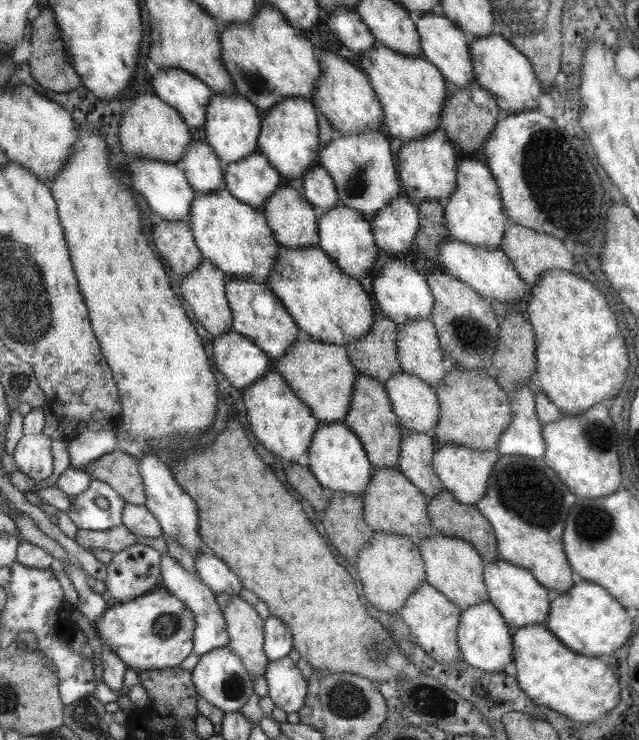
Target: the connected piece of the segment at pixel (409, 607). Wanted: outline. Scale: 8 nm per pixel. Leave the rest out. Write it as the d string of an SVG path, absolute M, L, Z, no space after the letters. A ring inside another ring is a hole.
M423 581L415 587L415 591L409 595L407 601L403 601L401 609L398 610L400 619L409 627L415 642L433 657L433 661L438 664L448 666L456 662L459 657L458 646L458 626L459 626L459 607L452 603L450 599L435 590L435 587Z

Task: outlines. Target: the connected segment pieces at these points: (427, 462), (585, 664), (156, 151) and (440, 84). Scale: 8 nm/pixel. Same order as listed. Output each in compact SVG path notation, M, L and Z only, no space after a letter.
M408 431L403 435L403 444L399 445L399 461L395 467L429 499L443 491L441 480L431 467L433 456L431 435Z
M542 623L521 626L511 632L514 644L513 666L517 671L516 684L532 702L557 711L575 722L593 722L607 710L615 708L619 688L613 672L599 657L575 653Z
M144 91L129 101L129 107L123 109L119 122L121 152L130 159L159 159L178 164L187 151L187 145L193 143L189 126L182 115L157 95Z
M377 42L369 51L361 53L358 58L361 71L370 80L370 84L378 96L379 104L382 106L384 130L395 143L407 143L423 137L439 127L439 117L443 110L443 101L447 100L449 86L434 63L430 63L422 56L403 55Z

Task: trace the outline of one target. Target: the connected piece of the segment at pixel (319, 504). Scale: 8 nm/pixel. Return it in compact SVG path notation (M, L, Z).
M288 463L283 468L285 468L283 472L287 482L311 504L317 514L327 509L332 491L323 488L313 472L309 471L306 466L299 466L296 463Z

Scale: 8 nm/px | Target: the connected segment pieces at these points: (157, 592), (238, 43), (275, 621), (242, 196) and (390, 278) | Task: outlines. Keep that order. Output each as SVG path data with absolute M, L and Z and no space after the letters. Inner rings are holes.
M158 585L153 592L133 600L115 603L97 617L99 620L95 622L94 628L99 642L103 641L137 675L145 670L175 667L191 652L194 614L163 586Z
M259 3L258 5L257 13L245 22L221 23L223 31L219 33L219 42L222 43L222 62L227 74L231 76L235 90L259 107L261 112L269 110L275 103L279 103L287 97L313 100L311 93L315 89L315 81L319 81L322 67L315 60L309 40L305 40L297 30L293 30L281 11L268 4Z
M269 615L263 625L263 653L269 662L285 658L292 648L292 632L279 618Z
M251 154L237 162L223 164L223 186L238 199L261 210L261 206L284 183L265 155Z
M389 258L377 273L371 283L375 302L379 310L387 319L391 319L396 326L413 320L427 320L434 308L434 296L426 277L413 269L410 263L399 258Z

